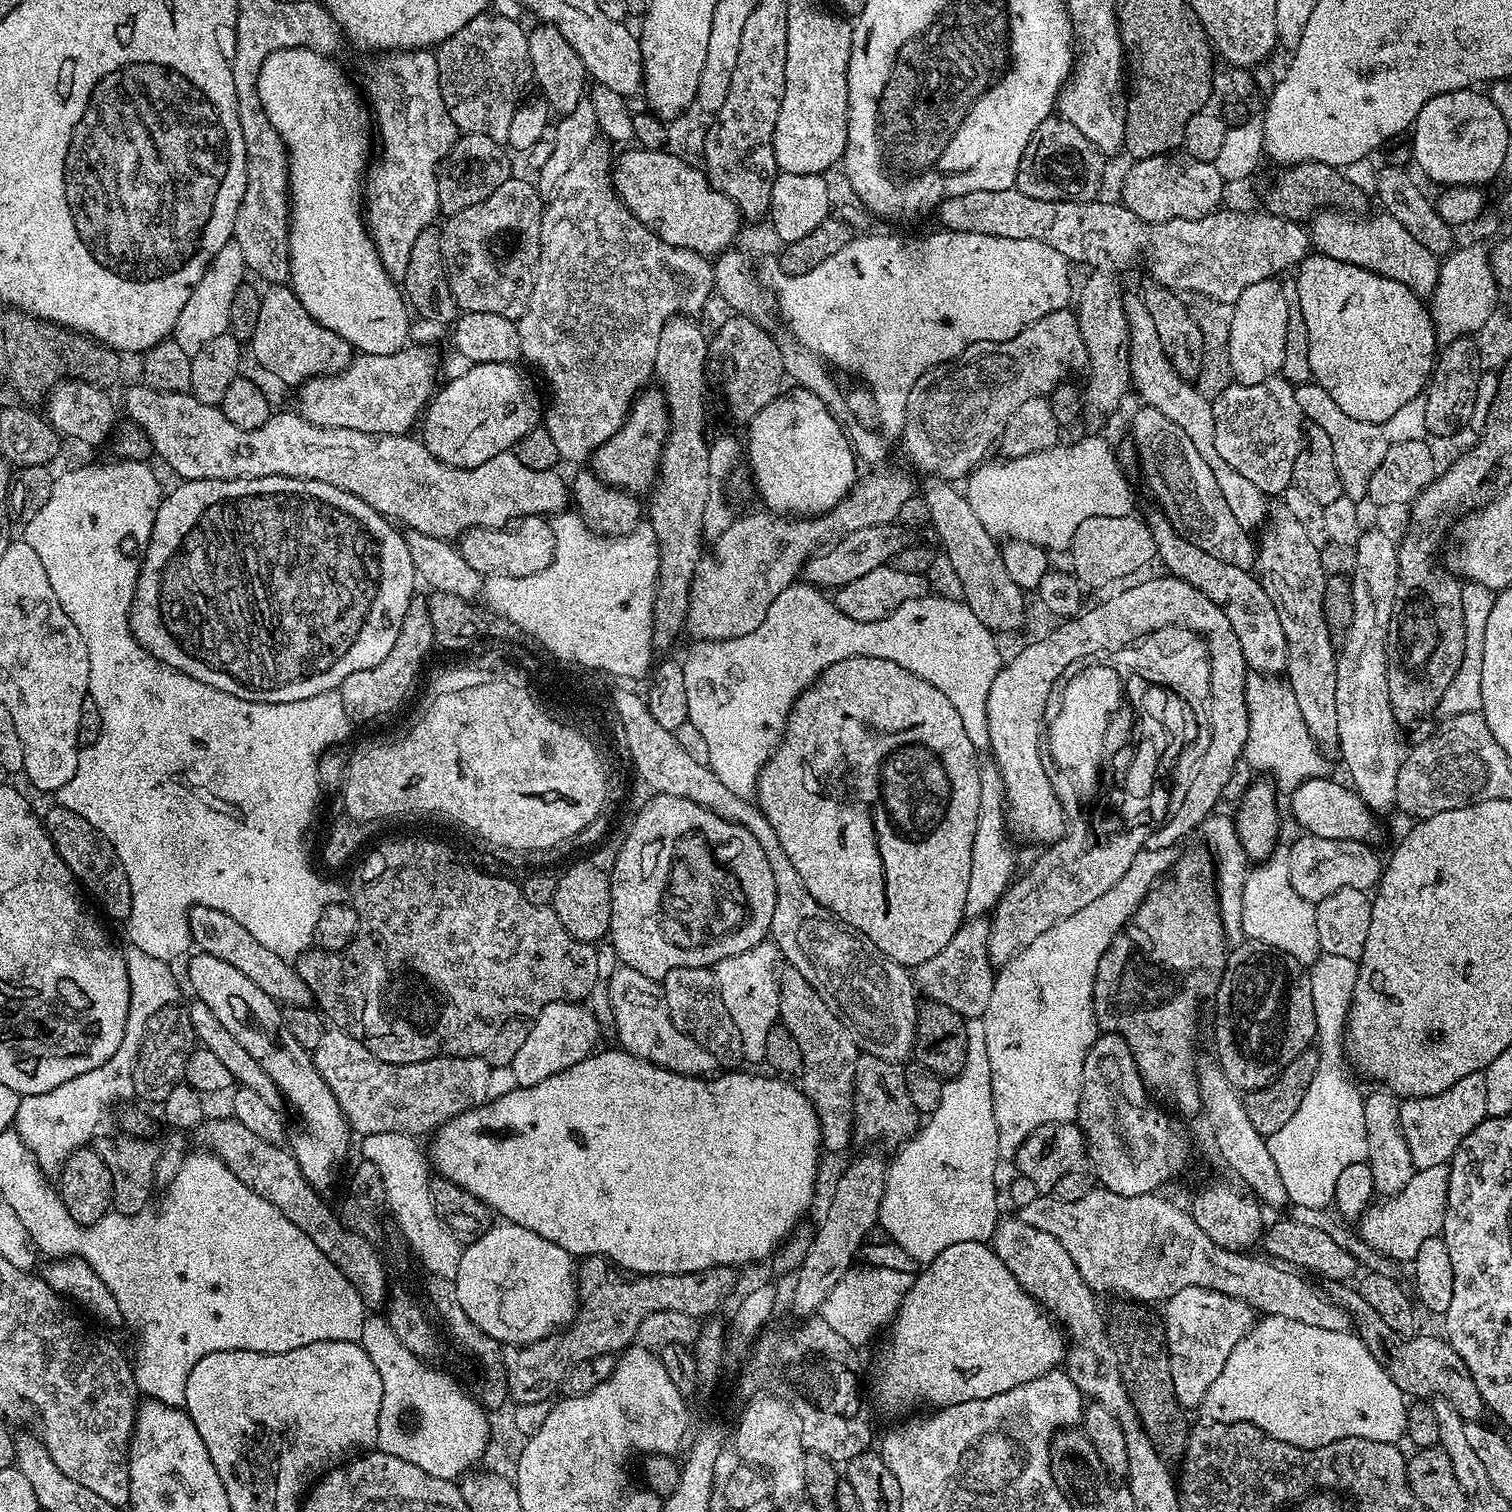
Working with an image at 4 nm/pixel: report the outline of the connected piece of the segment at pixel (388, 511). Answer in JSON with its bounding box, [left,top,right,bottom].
[124,386,564,541]

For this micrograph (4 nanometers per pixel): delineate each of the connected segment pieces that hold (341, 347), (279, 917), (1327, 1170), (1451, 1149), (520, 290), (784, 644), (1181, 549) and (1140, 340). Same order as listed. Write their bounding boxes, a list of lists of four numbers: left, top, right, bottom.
[[250,286,354,386],[22,458,350,962],[1267,952,1368,1208],[1400,1072,1487,1169],[440,178,544,321],[683,583,1002,801],[1146,512,1288,674],[1124,295,1269,530]]

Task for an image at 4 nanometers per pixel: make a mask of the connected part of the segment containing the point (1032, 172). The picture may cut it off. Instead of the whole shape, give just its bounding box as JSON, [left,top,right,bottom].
[1015,114,1105,200]

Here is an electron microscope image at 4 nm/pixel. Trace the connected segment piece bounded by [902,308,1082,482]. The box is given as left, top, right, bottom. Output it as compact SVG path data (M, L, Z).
M1068 308L1054 310L1050 314L1038 318L1033 324L1026 325L1021 332L1014 334L1014 338L1003 340L1002 342L978 342L977 344L971 344L969 348L962 350L962 354L955 356L953 360L948 360L946 363L934 366L930 371L924 372L922 378L918 378L918 382L914 382L914 386L910 390L910 398L906 398L905 426L902 433L902 443L904 442L904 452L908 455L909 462L918 471L925 472L925 477L939 478L949 482L963 481L965 477L975 472L981 464L985 463L986 457L989 455L987 452L991 448L993 451L997 447L1002 430L1006 430L1006 422L1010 422L1010 417L1014 415L1014 410L1018 410L1018 406L1022 406L1022 402L1030 402L1030 398L1034 398L1035 396L1047 396L1059 384L1065 383L1068 380L1064 374L1064 360L1072 360L1072 356L1076 356L1076 352L1080 352L1082 334L1076 336L1076 332L1079 329L1075 311Z

